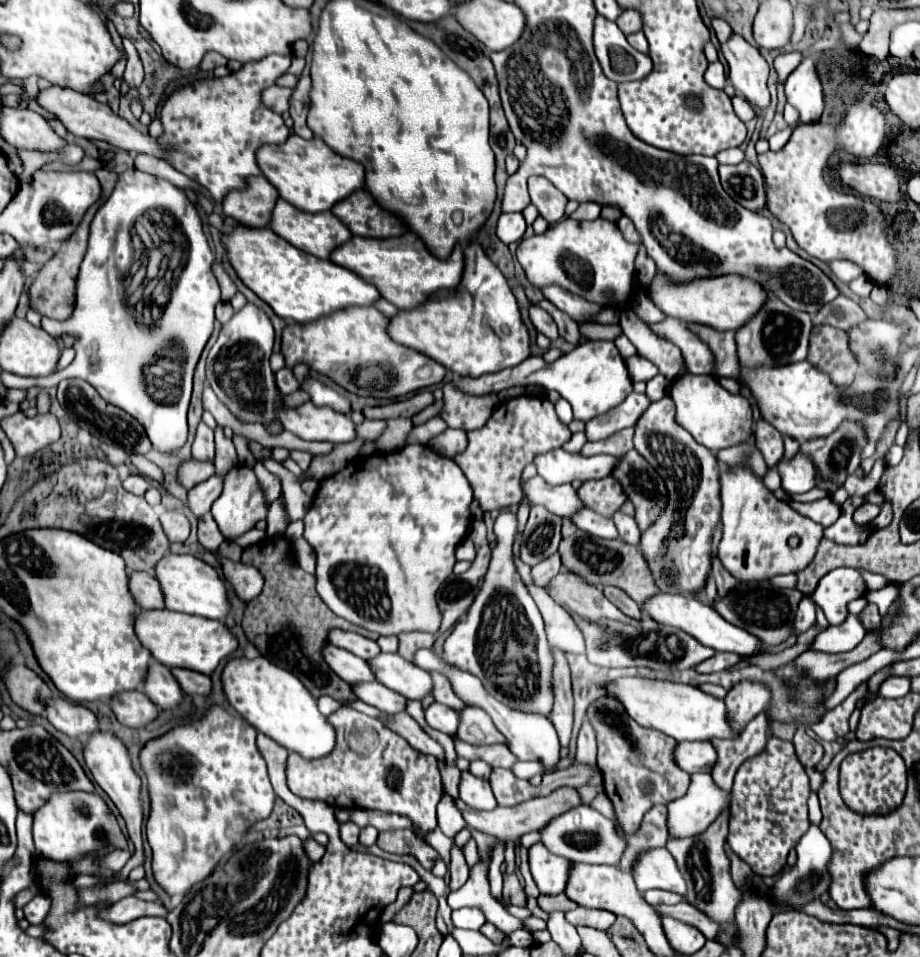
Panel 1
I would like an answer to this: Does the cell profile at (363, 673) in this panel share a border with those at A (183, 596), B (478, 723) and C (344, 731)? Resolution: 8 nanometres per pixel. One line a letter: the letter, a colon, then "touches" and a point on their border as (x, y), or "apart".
A: apart
B: apart
C: apart

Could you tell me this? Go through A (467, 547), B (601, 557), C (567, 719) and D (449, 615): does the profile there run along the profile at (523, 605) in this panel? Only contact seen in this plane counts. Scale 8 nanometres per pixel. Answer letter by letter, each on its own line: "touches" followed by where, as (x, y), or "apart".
A: apart
B: apart
C: touches (552, 682)
D: touches (477, 592)

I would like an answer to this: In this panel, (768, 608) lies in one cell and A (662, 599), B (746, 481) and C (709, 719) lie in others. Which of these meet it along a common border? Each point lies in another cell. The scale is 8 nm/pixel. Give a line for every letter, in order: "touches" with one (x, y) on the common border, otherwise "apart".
A: touches (737, 626)
B: touches (753, 581)
C: apart

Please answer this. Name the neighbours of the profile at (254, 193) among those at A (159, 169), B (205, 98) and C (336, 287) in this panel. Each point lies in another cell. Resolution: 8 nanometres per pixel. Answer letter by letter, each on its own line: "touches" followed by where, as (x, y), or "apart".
A: apart
B: touches (239, 189)
C: touches (253, 226)

